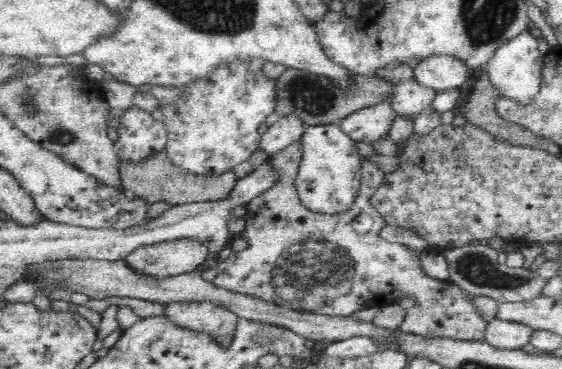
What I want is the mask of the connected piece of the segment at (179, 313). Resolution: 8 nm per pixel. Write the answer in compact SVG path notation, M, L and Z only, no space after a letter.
M171 302L164 316L174 323L210 335L210 338L226 349L230 347L235 336L236 313L224 306L211 302Z

